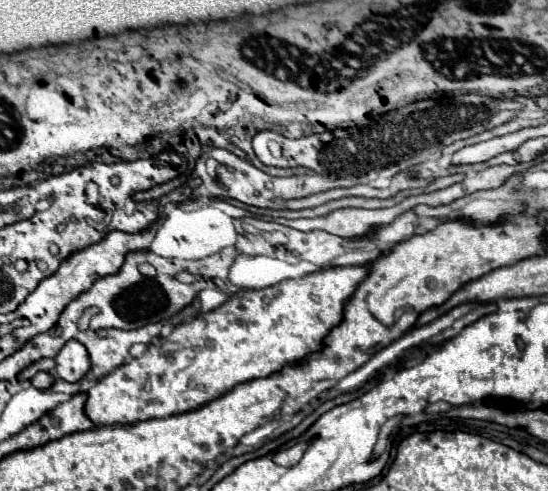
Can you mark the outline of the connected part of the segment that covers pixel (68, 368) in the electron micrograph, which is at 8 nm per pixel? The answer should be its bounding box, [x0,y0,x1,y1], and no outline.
[55,339,91,383]

